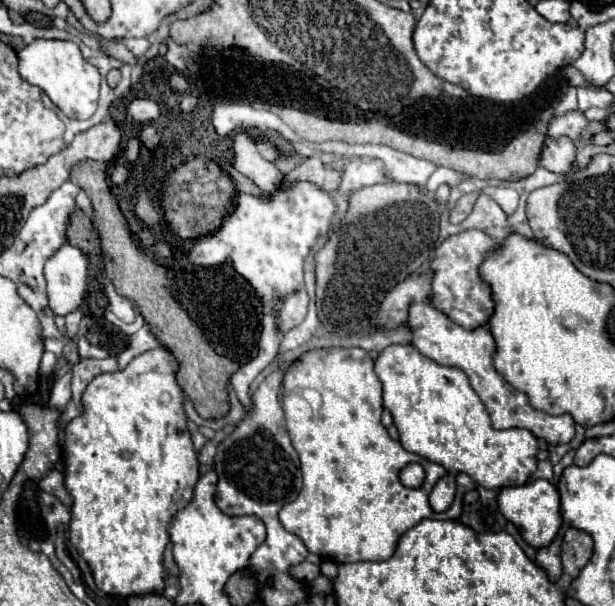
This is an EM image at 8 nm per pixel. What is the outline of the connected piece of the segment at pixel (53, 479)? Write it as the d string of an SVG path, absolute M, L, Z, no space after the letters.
M52 469L52 471L40 481L40 489L44 489L46 493L58 497L64 507L72 509L72 497L70 497L70 495L66 493L66 489L64 489L64 475L62 475L62 471Z

